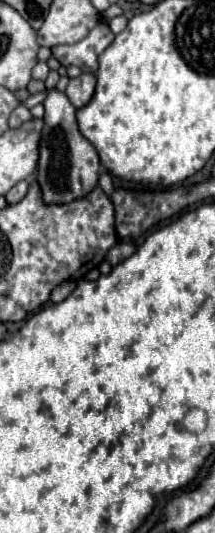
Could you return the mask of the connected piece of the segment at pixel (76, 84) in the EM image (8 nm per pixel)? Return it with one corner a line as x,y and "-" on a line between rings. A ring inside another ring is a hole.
81,73
79,77
75,77
75,79
69,81
65,95
69,97
69,101
71,101
77,109
81,109
81,107
85,107
85,105
93,99
95,85
97,85
95,75
91,75
91,73

